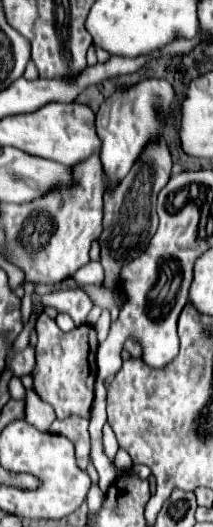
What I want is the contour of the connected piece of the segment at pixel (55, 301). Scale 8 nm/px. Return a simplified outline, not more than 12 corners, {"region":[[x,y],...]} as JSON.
{"region":[[84,291],[32,295],[33,304],[56,307],[76,325],[86,321],[92,301]]}

